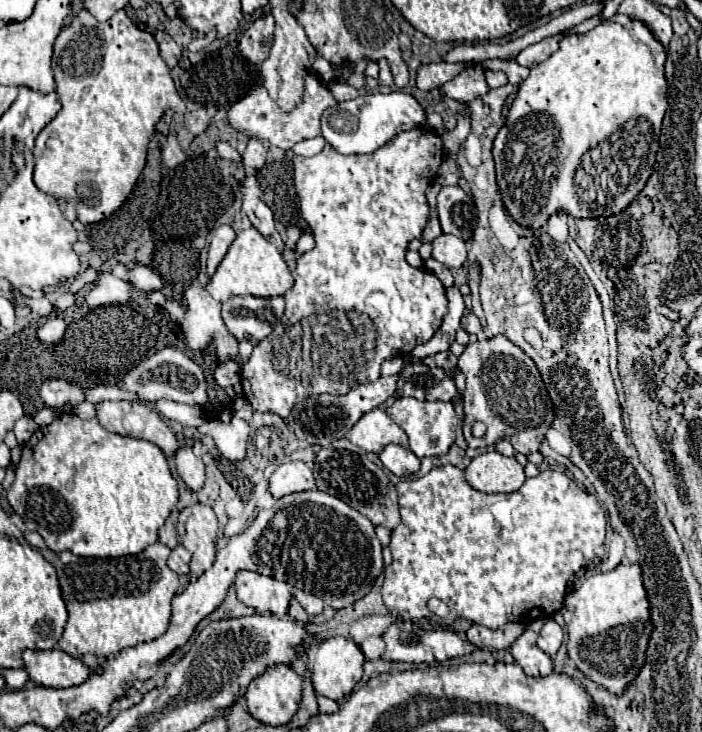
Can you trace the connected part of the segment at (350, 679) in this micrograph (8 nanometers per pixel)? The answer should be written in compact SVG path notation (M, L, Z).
M329 637L319 645L311 673L315 695L343 701L363 675L365 657L361 649L345 637Z

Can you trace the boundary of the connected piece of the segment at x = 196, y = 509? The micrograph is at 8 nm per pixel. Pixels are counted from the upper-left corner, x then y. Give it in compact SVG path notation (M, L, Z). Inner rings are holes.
M207 505L185 507L177 519L177 535L193 559L189 563L189 577L195 581L203 571L210 569L215 561L217 541L217 517Z

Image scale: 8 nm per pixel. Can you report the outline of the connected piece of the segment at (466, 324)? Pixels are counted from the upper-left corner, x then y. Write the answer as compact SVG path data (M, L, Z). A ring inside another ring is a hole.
M469 311L465 317L463 317L463 329L469 333L469 335L477 335L481 331L481 323L479 319L475 317L473 311Z

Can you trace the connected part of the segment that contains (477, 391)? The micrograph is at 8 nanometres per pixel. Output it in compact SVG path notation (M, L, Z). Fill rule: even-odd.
M505 335L473 339L459 357L457 367L449 369L451 377L457 373L463 373L467 379L467 389L463 393L463 435L471 449L489 449L499 439L505 439L517 453L529 455L539 451L541 441L555 419L553 403L545 391L537 365L529 355L525 355L525 351L521 351L521 347L505 339ZM475 421L483 421L487 425L483 439L471 435L471 425Z

